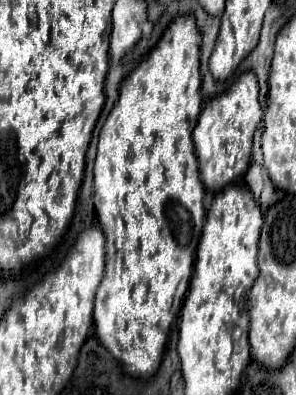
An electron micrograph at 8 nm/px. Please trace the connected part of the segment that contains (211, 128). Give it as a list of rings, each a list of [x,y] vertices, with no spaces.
[[[243,73],[229,87],[227,93],[211,99],[199,115],[199,121],[193,129],[195,155],[199,161],[201,181],[213,193],[219,193],[227,185],[241,183],[239,177],[243,177],[249,167],[251,149],[253,149],[253,135],[255,135],[255,129],[263,117],[263,109],[259,105],[257,95],[259,95],[259,87],[257,87],[255,75]]]

